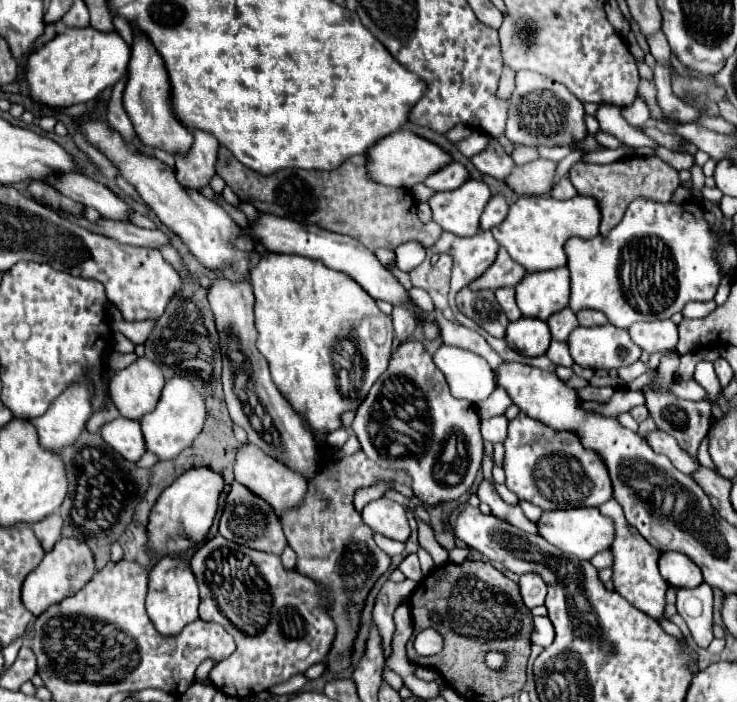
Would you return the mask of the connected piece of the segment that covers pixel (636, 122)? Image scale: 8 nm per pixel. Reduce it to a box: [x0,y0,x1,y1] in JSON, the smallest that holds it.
[622,97,650,128]

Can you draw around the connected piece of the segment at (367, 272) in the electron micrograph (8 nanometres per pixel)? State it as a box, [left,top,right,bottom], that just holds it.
[250,212,414,312]

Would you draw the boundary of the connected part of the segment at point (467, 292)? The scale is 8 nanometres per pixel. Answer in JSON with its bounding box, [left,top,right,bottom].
[456,288,510,338]

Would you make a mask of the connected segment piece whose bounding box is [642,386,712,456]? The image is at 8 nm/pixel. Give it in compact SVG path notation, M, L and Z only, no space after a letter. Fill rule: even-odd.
M644 386L642 394L646 396L646 408L652 416L652 420L656 422L656 426L674 436L676 442L682 446L682 450L690 452L692 456L696 456L696 450L700 446L700 442L704 440L704 436L708 434L708 426L710 426L710 418L712 418L712 410L710 410L710 402L690 402L690 400L682 400L676 398L666 386Z

